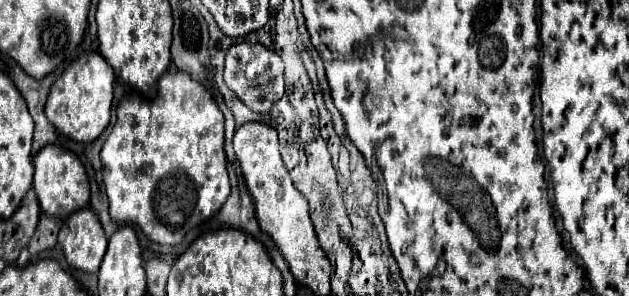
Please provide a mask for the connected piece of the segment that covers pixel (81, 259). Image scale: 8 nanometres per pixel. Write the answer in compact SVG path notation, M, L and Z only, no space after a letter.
M91 207L79 209L63 221L59 245L71 267L85 273L97 273L107 249L107 237Z

